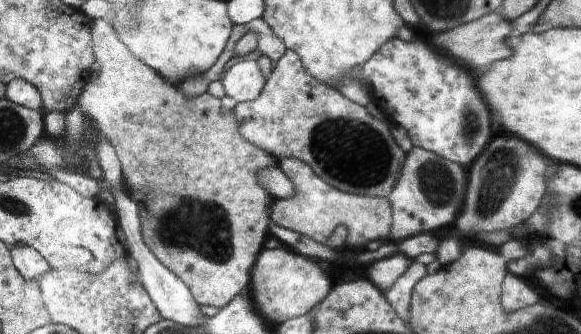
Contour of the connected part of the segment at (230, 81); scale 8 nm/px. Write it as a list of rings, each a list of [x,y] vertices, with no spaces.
[[[240,60],[221,76],[226,95],[236,102],[254,100],[263,92],[266,77],[255,60]]]

